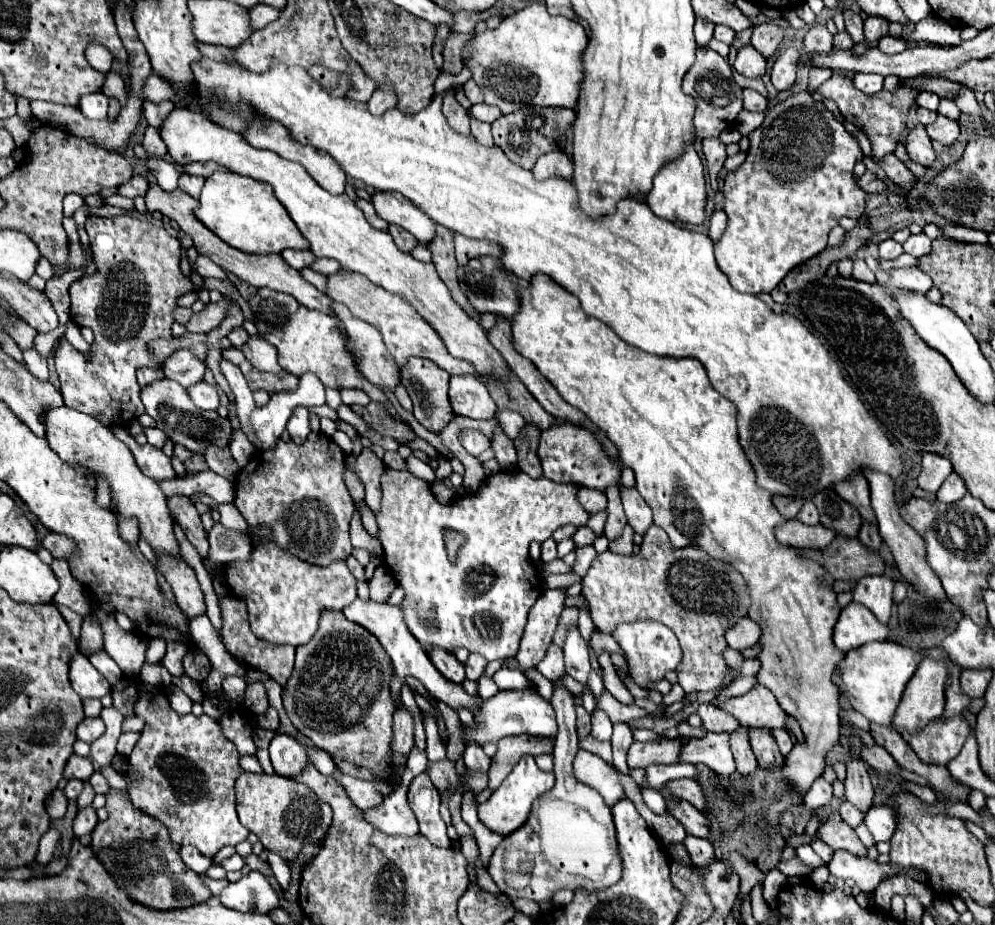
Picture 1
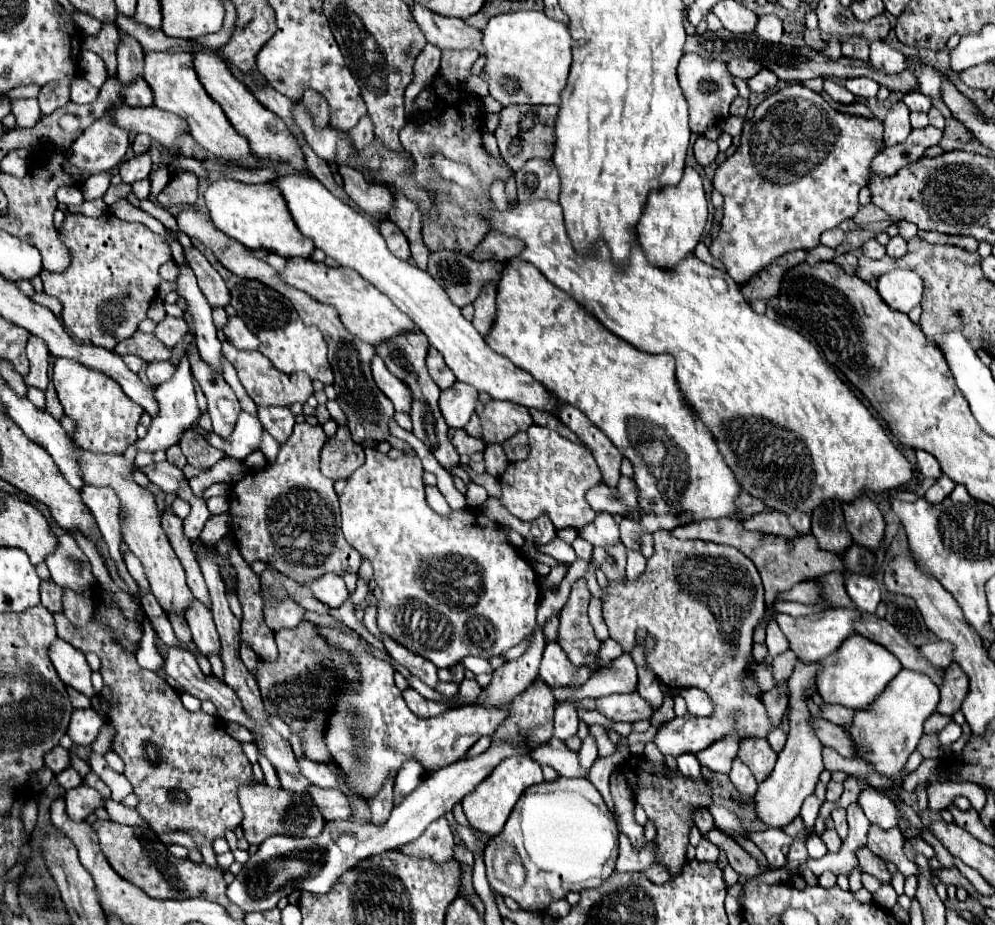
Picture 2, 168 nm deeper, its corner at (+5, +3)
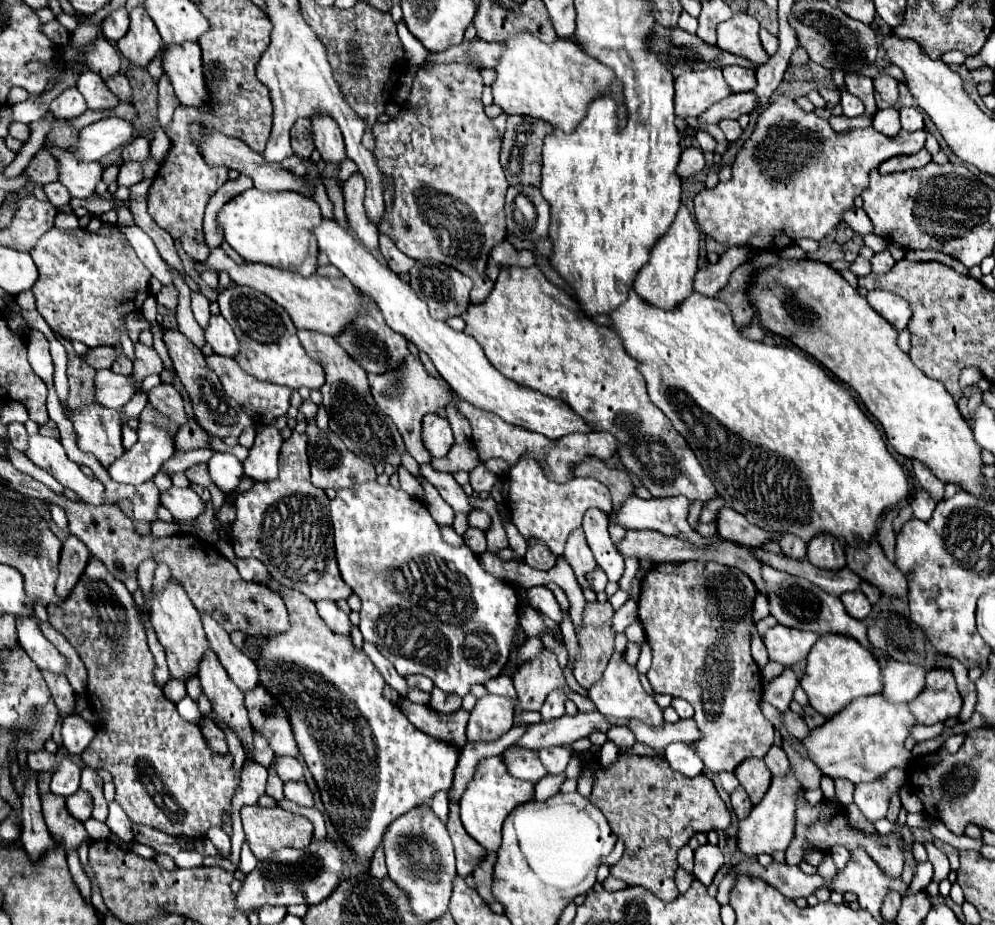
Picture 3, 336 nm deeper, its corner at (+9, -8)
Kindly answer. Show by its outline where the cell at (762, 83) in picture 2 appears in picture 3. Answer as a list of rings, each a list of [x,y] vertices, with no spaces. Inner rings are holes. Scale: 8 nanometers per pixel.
[[[739,92],[739,94],[731,94],[725,100],[717,102],[713,108],[709,108],[709,112],[701,114],[699,122],[711,122],[711,124],[719,124],[719,120],[723,118],[739,118],[741,114],[749,114],[755,110],[755,106],[759,104],[759,98],[755,92]]]

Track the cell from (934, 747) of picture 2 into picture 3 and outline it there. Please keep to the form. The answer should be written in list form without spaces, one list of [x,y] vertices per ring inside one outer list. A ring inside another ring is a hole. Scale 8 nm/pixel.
[[[933,668],[927,674],[925,690],[913,702],[909,702],[909,708],[915,714],[917,722],[925,726],[957,718],[961,706],[963,700],[957,690],[953,674],[941,668]]]

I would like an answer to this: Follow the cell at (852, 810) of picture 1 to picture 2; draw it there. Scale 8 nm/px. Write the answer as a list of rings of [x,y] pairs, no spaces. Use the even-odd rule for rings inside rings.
[[[839,807],[839,809],[835,809],[835,811],[831,813],[831,819],[833,819],[835,831],[839,833],[839,837],[845,839],[845,837],[847,837],[847,811]]]

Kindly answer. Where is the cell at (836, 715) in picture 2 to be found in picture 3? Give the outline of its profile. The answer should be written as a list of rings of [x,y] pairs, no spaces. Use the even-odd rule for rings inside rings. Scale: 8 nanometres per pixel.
[[[805,706],[805,714],[803,714],[803,718],[805,718],[805,722],[807,722],[809,728],[819,728],[819,726],[825,724],[825,720],[827,720],[827,716],[821,716],[821,714],[815,712],[811,706]]]

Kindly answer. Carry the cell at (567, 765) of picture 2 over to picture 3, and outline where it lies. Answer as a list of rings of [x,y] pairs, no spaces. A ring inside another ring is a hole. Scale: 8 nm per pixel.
[[[509,748],[503,752],[503,760],[511,776],[529,780],[533,784],[549,774],[545,772],[545,766],[541,764],[541,760],[537,760],[537,752],[529,752],[523,748]]]

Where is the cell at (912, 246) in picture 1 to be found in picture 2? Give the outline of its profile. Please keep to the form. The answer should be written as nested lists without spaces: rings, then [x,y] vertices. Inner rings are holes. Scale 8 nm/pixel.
[[[897,235],[897,237],[891,237],[889,243],[887,243],[887,255],[889,257],[903,257],[905,255],[905,249],[907,249],[907,243]]]

